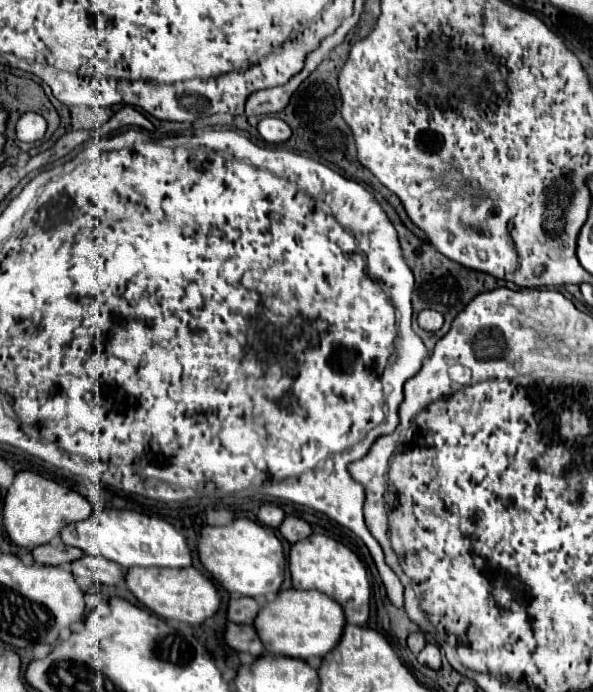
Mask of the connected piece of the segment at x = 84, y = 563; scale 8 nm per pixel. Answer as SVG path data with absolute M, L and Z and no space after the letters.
M83 556L71 564L75 578L89 578L95 584L117 584L123 580L123 568L103 556Z

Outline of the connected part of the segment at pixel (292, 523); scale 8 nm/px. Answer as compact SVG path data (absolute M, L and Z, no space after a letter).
M287 516L287 518L281 522L279 532L281 532L281 536L283 536L287 542L293 544L293 542L299 542L299 540L307 538L307 536L311 534L311 526L309 526L305 520L301 520L301 518Z

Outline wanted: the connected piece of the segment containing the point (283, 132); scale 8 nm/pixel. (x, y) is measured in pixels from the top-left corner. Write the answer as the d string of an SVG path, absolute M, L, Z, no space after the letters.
M265 116L261 122L259 122L259 134L265 142L271 142L271 144L281 144L285 140L291 138L291 128L281 120L281 118L275 118L275 116Z

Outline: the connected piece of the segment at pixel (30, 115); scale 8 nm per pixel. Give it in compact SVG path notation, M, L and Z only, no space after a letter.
M27 112L19 118L15 132L17 132L17 138L23 142L37 142L45 136L45 130L47 130L45 118L35 112Z

